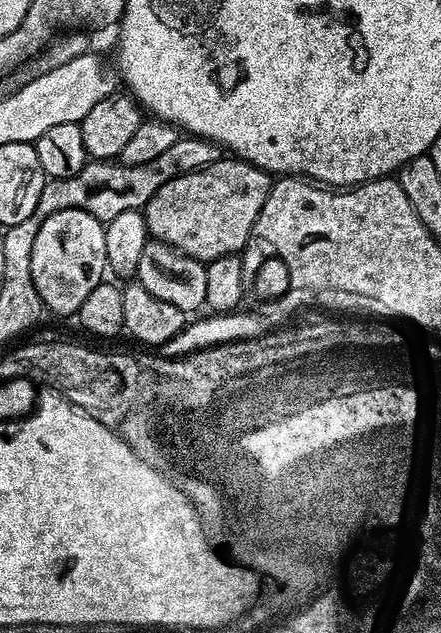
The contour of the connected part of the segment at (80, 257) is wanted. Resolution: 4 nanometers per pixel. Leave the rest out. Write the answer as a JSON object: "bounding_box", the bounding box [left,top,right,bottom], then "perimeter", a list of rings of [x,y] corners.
{"bounding_box":[31,208,108,317],"perimeter":[[[83,208],[61,210],[45,218],[45,226],[37,230],[37,238],[33,242],[31,269],[33,286],[37,286],[44,309],[59,316],[74,317],[81,302],[89,298],[89,290],[104,283],[103,272],[108,271],[104,221],[93,218],[93,214]]]}

